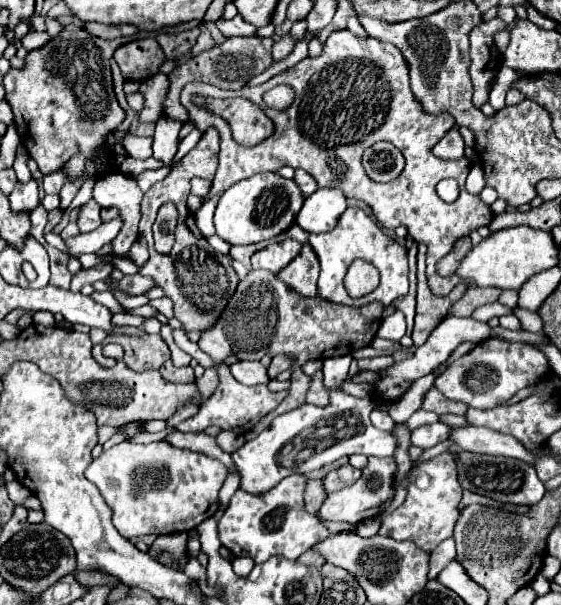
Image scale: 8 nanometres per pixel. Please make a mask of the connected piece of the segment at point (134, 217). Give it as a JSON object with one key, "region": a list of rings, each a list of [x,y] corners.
{"region":[[[110,173],[95,183],[92,196],[102,208],[118,206],[124,226],[120,234],[114,238],[112,248],[120,256],[126,254],[138,236],[142,190],[134,178],[123,173]]]}

